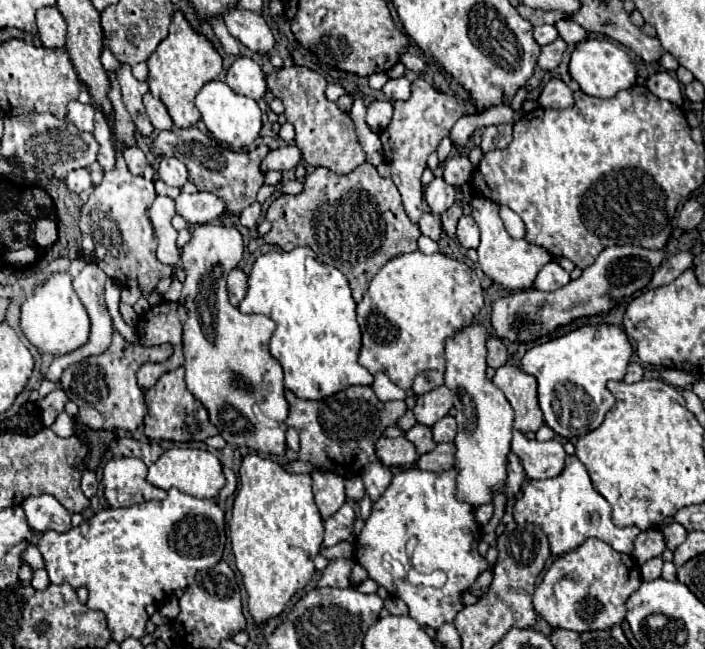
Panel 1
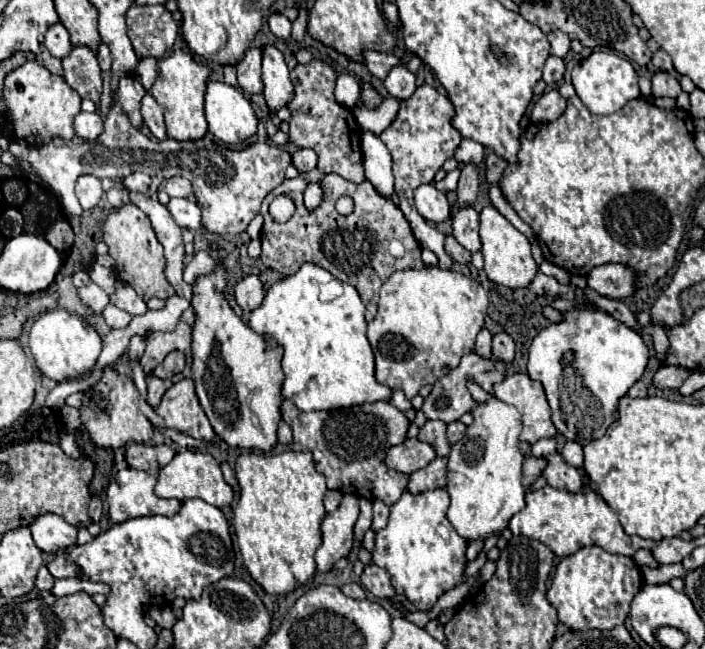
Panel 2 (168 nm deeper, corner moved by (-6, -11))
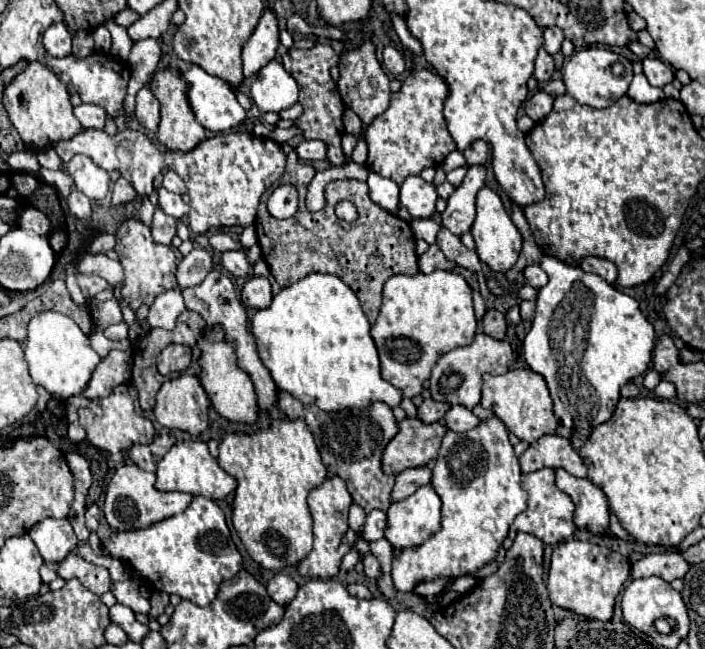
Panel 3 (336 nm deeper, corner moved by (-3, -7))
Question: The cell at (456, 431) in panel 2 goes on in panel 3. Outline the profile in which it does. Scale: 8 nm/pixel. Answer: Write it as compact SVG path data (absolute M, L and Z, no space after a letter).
M453 405L447 415L445 415L445 425L451 429L451 431L457 431L457 433L463 433L463 431L469 431L473 427L477 427L481 423L481 419L467 407L459 407L459 405Z

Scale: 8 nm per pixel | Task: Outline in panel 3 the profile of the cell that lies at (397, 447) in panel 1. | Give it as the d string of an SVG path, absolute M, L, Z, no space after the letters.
M403 419L399 433L389 441L383 451L381 469L387 475L399 475L409 467L429 465L441 447L447 431L443 423L419 423L419 419Z

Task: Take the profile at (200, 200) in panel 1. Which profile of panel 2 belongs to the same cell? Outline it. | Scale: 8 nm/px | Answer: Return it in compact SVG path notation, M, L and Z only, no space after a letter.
M170 199L168 211L172 213L174 221L180 227L186 227L186 229L192 229L192 231L198 231L198 229L204 227L202 209L192 199Z

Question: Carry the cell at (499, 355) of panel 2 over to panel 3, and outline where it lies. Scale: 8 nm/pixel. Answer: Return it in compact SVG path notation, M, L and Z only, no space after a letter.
M489 309L483 319L481 319L481 325L483 325L483 331L495 339L505 339L505 329L507 329L507 323L505 323L505 315L497 309Z

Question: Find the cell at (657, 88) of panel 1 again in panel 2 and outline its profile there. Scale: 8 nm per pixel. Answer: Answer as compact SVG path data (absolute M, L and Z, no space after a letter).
M660 71L652 77L652 93L654 93L654 97L672 97L672 99L676 99L682 93L682 89L680 89L680 83L678 83L676 77L672 77L670 73Z

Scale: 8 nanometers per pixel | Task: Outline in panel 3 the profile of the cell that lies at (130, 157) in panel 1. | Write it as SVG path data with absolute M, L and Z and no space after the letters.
M119 177L113 185L113 193L111 193L111 205L123 205L129 203L137 197L135 189L131 187L131 183L125 177Z

